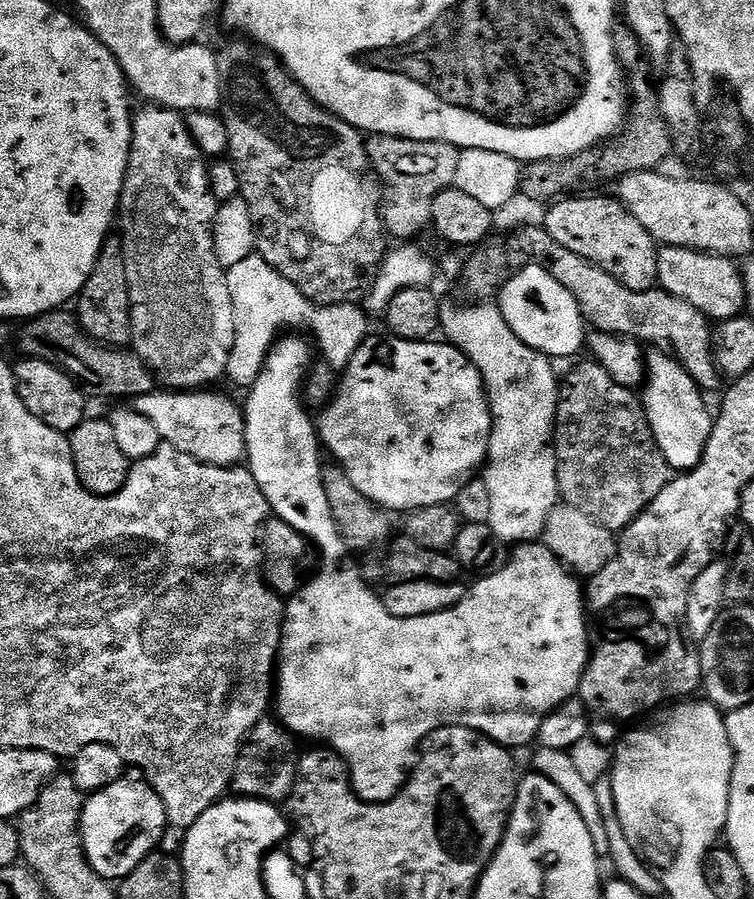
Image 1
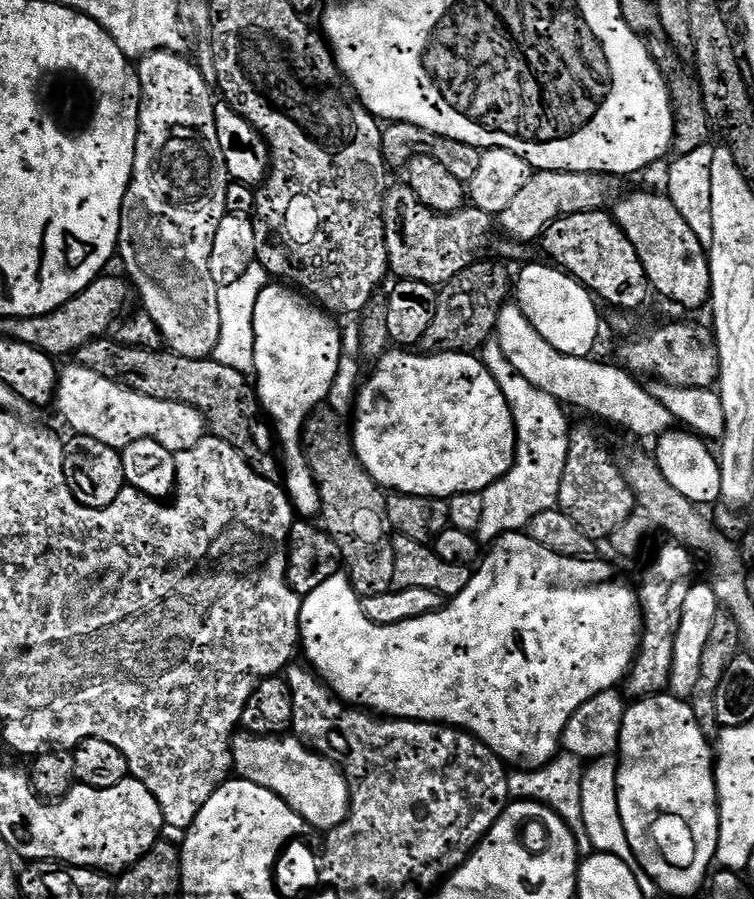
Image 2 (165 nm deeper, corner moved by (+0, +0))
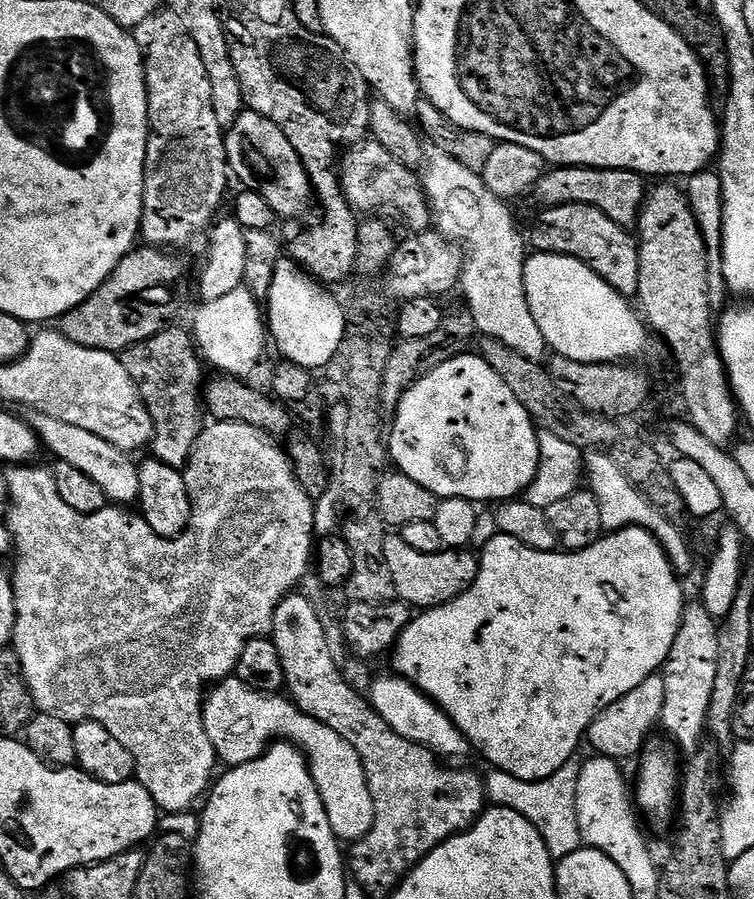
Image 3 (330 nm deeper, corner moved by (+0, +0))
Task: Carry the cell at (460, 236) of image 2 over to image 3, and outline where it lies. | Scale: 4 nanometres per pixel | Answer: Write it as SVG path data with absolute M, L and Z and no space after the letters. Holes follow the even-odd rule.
M375 142L353 144L339 157L338 175L340 188L357 213L372 214L375 208L393 208L412 227L413 233L426 232L433 227L432 208L421 177L413 169L402 166L386 146Z

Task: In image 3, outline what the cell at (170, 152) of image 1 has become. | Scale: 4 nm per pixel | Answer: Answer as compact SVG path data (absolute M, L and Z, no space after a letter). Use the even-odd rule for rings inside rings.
M170 11L155 12L134 30L144 56L148 87L148 145L144 167L143 243L180 250L211 229L224 200L230 173L224 149L225 129L218 126L210 94L210 78L194 38Z

